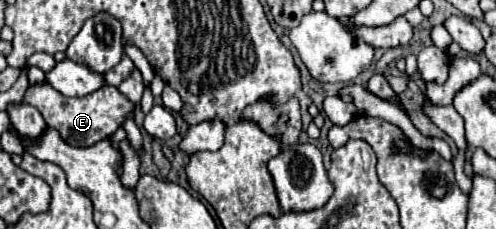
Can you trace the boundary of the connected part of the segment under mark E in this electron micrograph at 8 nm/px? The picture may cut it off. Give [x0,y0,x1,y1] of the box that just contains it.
[24,83,134,147]

